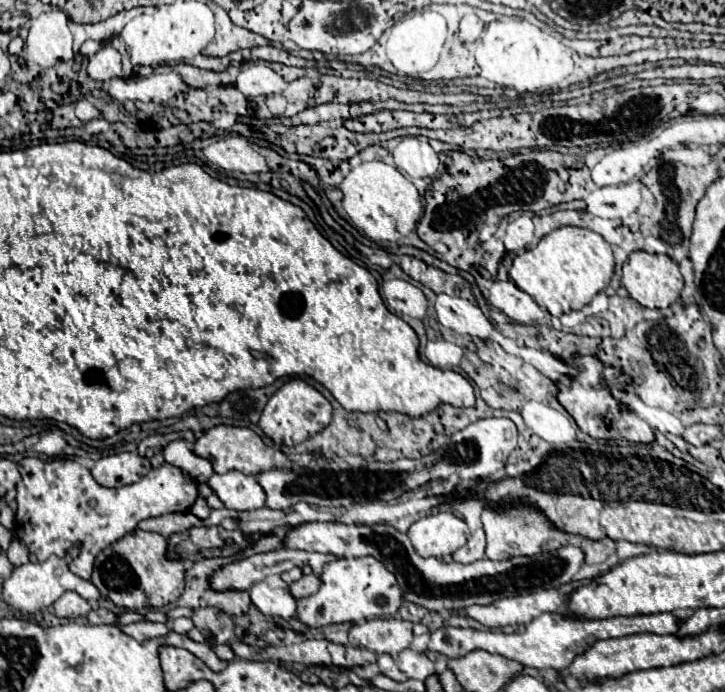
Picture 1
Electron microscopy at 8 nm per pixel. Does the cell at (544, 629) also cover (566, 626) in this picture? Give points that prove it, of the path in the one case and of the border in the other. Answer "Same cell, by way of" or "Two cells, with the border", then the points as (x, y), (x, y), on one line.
Same cell, by way of (556, 631)

